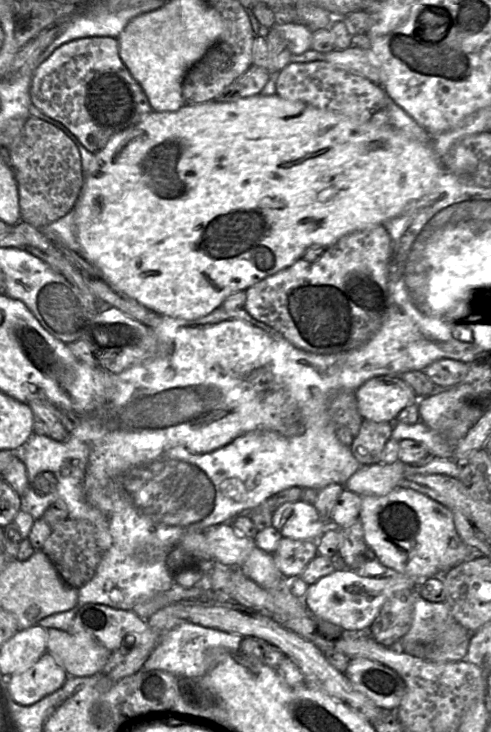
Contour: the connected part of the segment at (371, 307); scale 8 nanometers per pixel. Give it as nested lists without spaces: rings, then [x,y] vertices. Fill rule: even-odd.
[[[372,225],[340,238],[334,245],[325,249],[319,259],[309,262],[304,258],[298,259],[294,264],[285,268],[246,290],[244,309],[257,321],[262,322],[278,331],[293,346],[306,352],[315,354],[335,354],[358,348],[368,342],[381,327],[388,306],[388,280],[389,267],[392,260],[392,241],[385,225]]]

